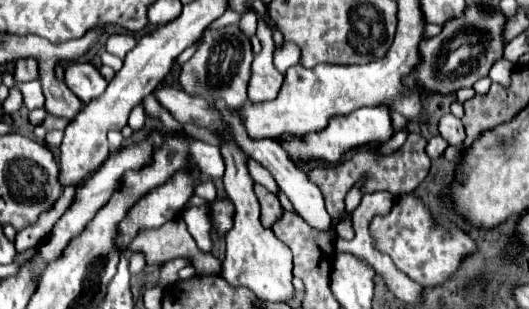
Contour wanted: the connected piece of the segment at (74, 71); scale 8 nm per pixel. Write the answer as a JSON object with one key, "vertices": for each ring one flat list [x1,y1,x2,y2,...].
{"vertices":[[70,62,64,70,64,82,86,104,98,98,108,86,98,68,90,62]]}

